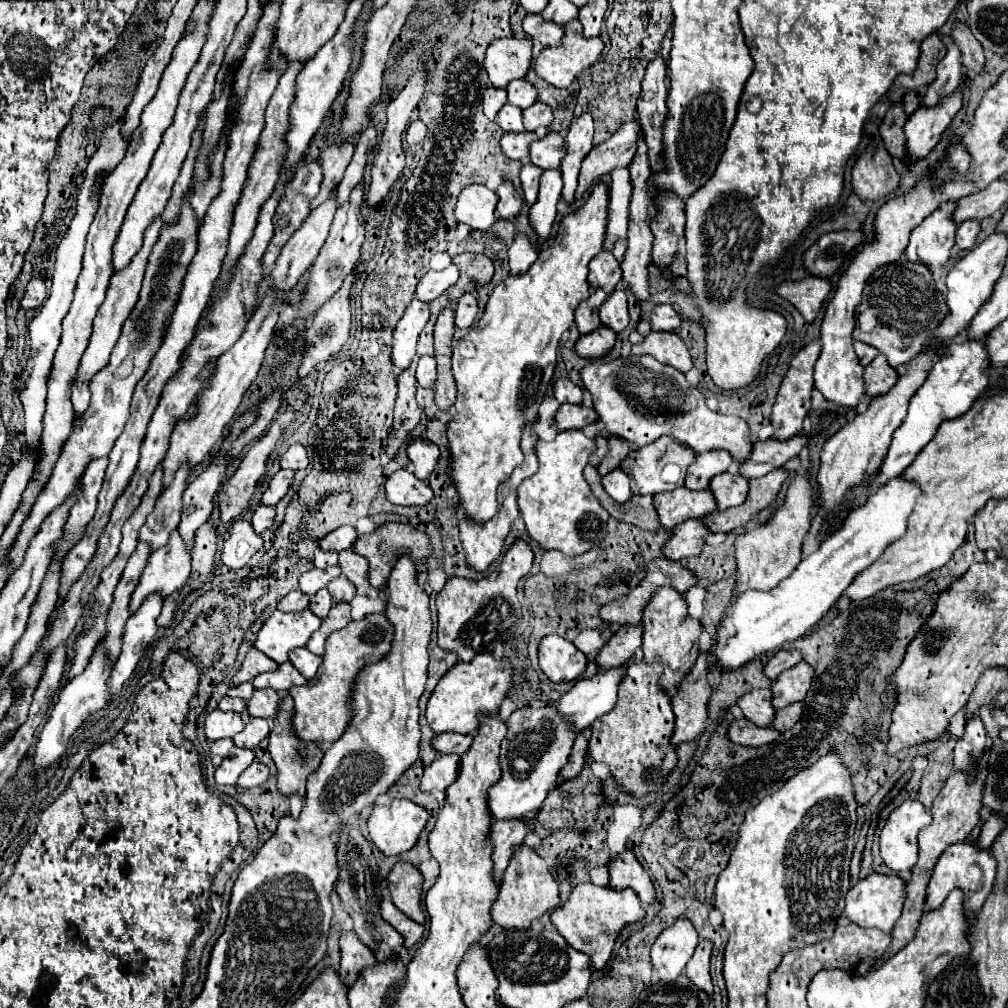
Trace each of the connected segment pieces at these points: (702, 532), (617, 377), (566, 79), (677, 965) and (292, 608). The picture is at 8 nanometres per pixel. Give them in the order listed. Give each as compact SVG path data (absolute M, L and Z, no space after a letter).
M688 520L674 528L674 536L664 546L664 556L670 560L682 560L698 556L706 544L706 536L710 534L708 528L702 526L702 520Z
M642 356L630 364L620 358L604 364L590 362L582 368L580 378L592 394L594 410L608 434L624 438L630 444L646 446L666 434L678 442L686 442L696 454L704 450L728 450L738 464L746 462L748 454L752 454L754 444L748 440L750 426L742 418L712 412L698 386L690 384L680 370L652 356Z
M578 20L564 26L564 44L560 48L544 48L534 60L532 68L540 78L556 88L568 88L574 78L592 66L602 50L602 38L584 38L582 24Z
M680 918L670 928L666 928L652 946L652 966L658 978L666 984L678 980L684 974L684 966L690 962L698 944L694 926Z
M300 590L290 592L288 596L284 596L278 602L278 610L280 612L300 612L300 610L306 610L308 606L310 606L310 598Z

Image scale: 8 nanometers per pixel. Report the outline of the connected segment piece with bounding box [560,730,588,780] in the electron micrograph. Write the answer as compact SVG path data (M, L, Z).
M588 730L578 734L578 738L576 738L576 742L572 746L570 760L568 760L568 764L560 772L566 780L572 780L572 778L576 778L582 772L584 762L586 762L586 752L588 752Z

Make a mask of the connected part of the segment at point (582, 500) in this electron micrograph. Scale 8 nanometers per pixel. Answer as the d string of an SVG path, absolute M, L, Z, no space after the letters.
M576 430L560 432L554 440L538 440L536 444L540 470L518 486L518 506L530 538L544 550L560 550L568 556L578 556L600 544L608 534L606 526L610 514L596 500L582 474L592 452L596 452L594 440Z

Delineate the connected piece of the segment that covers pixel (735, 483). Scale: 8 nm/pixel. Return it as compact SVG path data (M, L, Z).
M724 472L712 478L710 490L716 494L718 510L726 510L744 504L744 498L748 498L748 480L738 472Z

